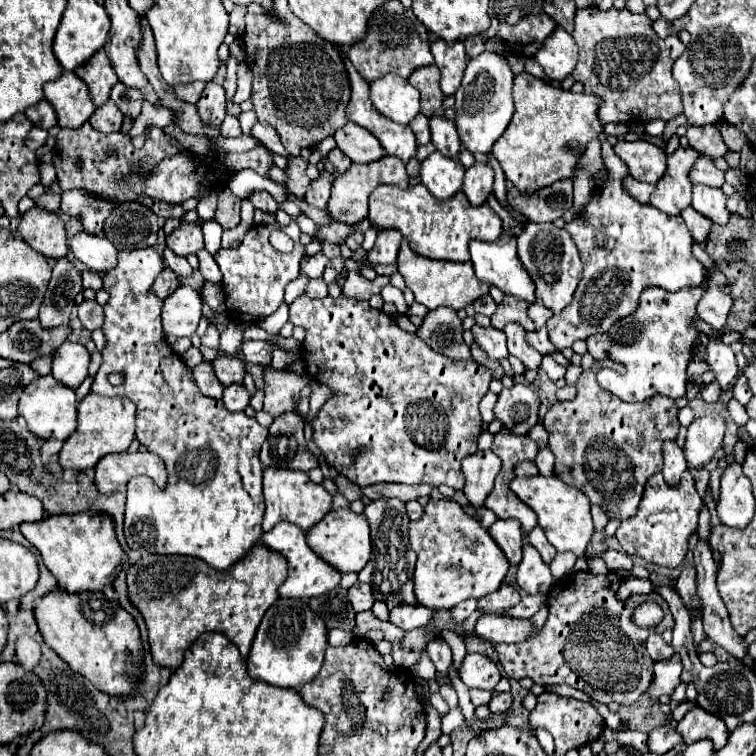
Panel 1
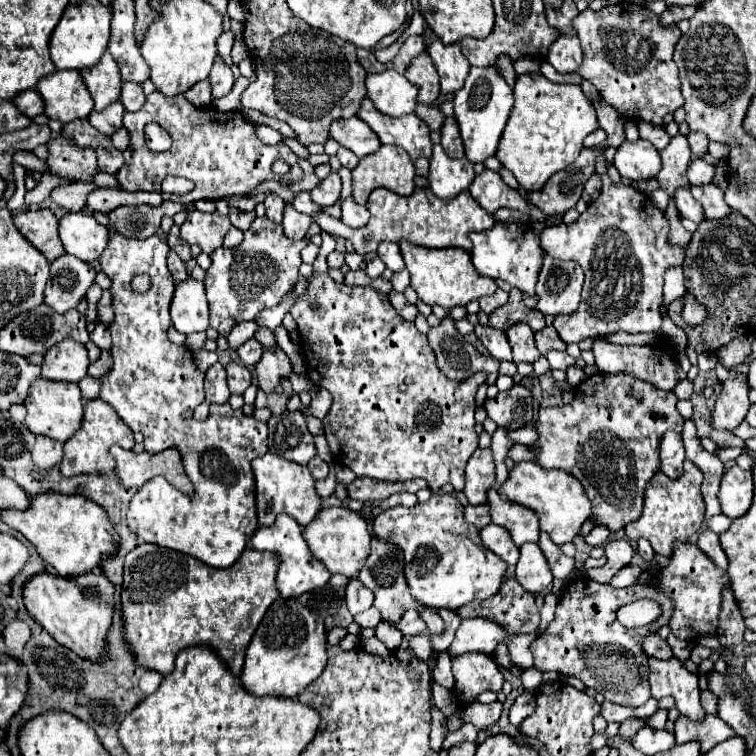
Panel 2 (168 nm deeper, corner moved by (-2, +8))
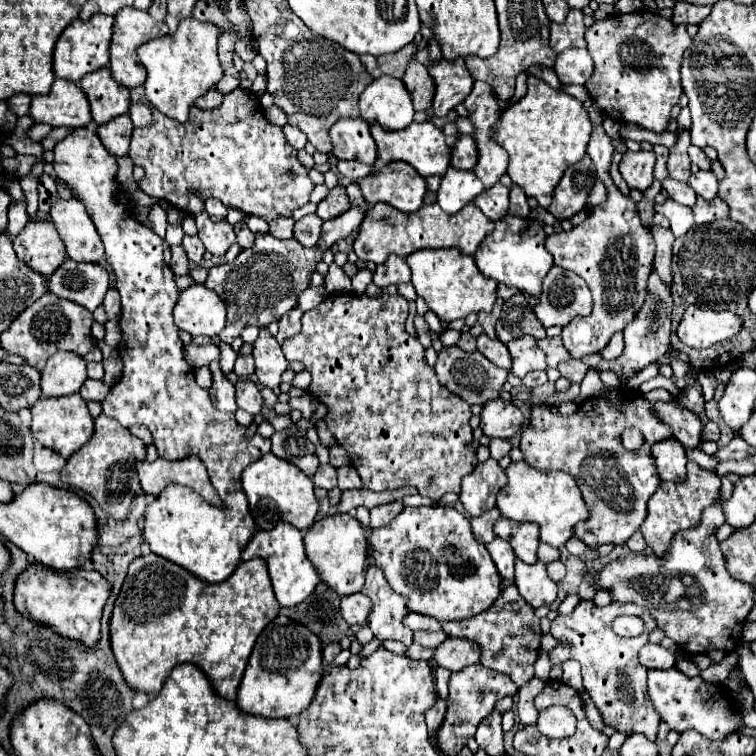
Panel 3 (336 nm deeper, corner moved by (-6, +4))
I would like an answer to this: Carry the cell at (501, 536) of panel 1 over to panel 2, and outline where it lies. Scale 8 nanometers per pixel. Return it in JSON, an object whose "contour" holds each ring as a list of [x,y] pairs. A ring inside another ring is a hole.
{"contour":[[[494,523],[486,525],[482,531],[480,531],[480,539],[482,539],[482,545],[486,549],[490,549],[492,553],[496,553],[504,563],[508,565],[516,565],[518,561],[518,547],[512,543],[510,535],[506,535],[506,531]]]}

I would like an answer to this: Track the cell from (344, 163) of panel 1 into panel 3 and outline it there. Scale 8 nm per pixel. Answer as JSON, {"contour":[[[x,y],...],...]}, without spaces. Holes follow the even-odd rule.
{"contour":[[[338,161],[336,169],[338,169],[340,175],[348,177],[350,181],[356,181],[358,177],[364,177],[364,175],[368,175],[372,171],[368,165],[362,165],[358,161]]]}

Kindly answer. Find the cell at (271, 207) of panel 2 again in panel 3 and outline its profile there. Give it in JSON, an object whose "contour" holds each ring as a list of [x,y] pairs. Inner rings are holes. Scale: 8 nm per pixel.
{"contour":[[[276,217],[270,221],[270,235],[276,239],[290,239],[292,237],[294,219],[292,217]]]}

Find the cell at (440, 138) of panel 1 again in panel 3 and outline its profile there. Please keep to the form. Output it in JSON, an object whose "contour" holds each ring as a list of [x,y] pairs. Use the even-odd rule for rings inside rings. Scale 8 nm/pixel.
{"contour":[[[458,135],[456,143],[452,147],[450,165],[456,169],[474,169],[476,149],[474,149],[474,139],[470,135]]]}

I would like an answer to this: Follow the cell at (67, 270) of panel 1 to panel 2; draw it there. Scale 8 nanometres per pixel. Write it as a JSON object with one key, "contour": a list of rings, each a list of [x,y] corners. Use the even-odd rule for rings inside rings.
{"contour":[[[62,255],[50,263],[50,279],[44,291],[44,303],[58,313],[74,309],[86,291],[94,285],[96,269],[74,255]]]}

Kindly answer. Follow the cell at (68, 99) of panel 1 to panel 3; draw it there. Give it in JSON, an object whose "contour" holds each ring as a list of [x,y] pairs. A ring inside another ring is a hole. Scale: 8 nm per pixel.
{"contour":[[[58,77],[48,95],[32,95],[30,117],[36,123],[48,123],[52,127],[86,127],[92,121],[90,105],[82,89]]]}

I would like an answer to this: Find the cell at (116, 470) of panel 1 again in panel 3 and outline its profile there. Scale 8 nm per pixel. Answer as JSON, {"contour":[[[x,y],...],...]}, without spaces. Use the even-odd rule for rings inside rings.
{"contour":[[[186,457],[186,459],[176,459],[176,461],[156,459],[154,463],[138,461],[136,473],[140,477],[140,487],[146,495],[156,497],[166,485],[178,483],[200,493],[206,503],[214,507],[222,505],[216,489],[212,487],[208,479],[204,463],[198,457]]]}

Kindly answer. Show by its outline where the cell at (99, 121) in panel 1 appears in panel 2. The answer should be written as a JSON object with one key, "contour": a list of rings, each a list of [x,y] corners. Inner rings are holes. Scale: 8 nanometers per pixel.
{"contour":[[[116,101],[108,109],[104,109],[104,111],[92,111],[90,117],[88,117],[88,121],[102,135],[112,137],[122,127],[122,115],[124,115],[124,107],[122,107],[120,101]]]}

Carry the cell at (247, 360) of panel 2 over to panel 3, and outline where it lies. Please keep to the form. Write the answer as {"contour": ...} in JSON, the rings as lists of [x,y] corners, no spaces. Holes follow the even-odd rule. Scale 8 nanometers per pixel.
{"contour":[[[238,355],[234,373],[236,373],[238,377],[242,377],[242,379],[250,377],[250,375],[254,373],[254,357],[252,357],[252,355]]]}

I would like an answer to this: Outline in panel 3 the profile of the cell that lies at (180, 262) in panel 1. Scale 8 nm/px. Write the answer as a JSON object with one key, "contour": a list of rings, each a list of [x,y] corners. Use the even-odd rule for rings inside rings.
{"contour":[[[184,235],[184,239],[182,239],[182,247],[186,249],[186,253],[188,253],[188,259],[192,261],[192,263],[200,263],[202,261],[202,255],[204,255],[204,245],[202,245],[202,241],[196,237],[196,235]]]}

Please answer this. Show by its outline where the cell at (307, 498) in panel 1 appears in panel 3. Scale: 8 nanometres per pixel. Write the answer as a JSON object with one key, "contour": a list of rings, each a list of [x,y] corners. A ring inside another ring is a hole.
{"contour":[[[266,453],[260,461],[248,465],[242,473],[242,487],[246,491],[252,517],[260,529],[272,529],[280,521],[288,521],[294,527],[306,531],[312,527],[318,515],[318,499],[314,495],[312,479],[306,477],[300,469]]]}

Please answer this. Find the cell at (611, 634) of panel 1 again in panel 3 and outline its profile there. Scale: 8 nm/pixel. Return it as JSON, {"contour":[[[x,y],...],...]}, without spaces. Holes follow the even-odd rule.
{"contour":[[[592,599],[580,601],[572,613],[568,615],[558,615],[552,621],[552,631],[556,639],[568,641],[572,645],[572,651],[568,651],[564,645],[558,645],[556,649],[548,651],[552,667],[562,665],[566,659],[574,659],[582,665],[582,677],[584,677],[584,687],[586,693],[592,697],[594,705],[602,713],[604,721],[616,731],[626,731],[626,733],[644,733],[648,739],[656,739],[658,733],[658,723],[660,717],[650,705],[648,693],[646,693],[646,669],[638,661],[638,651],[648,643],[648,637],[652,629],[656,627],[656,619],[640,605],[628,601],[614,601],[606,607],[598,607]],[[618,615],[638,615],[644,619],[644,633],[632,639],[618,637],[612,631],[612,621]]]}

